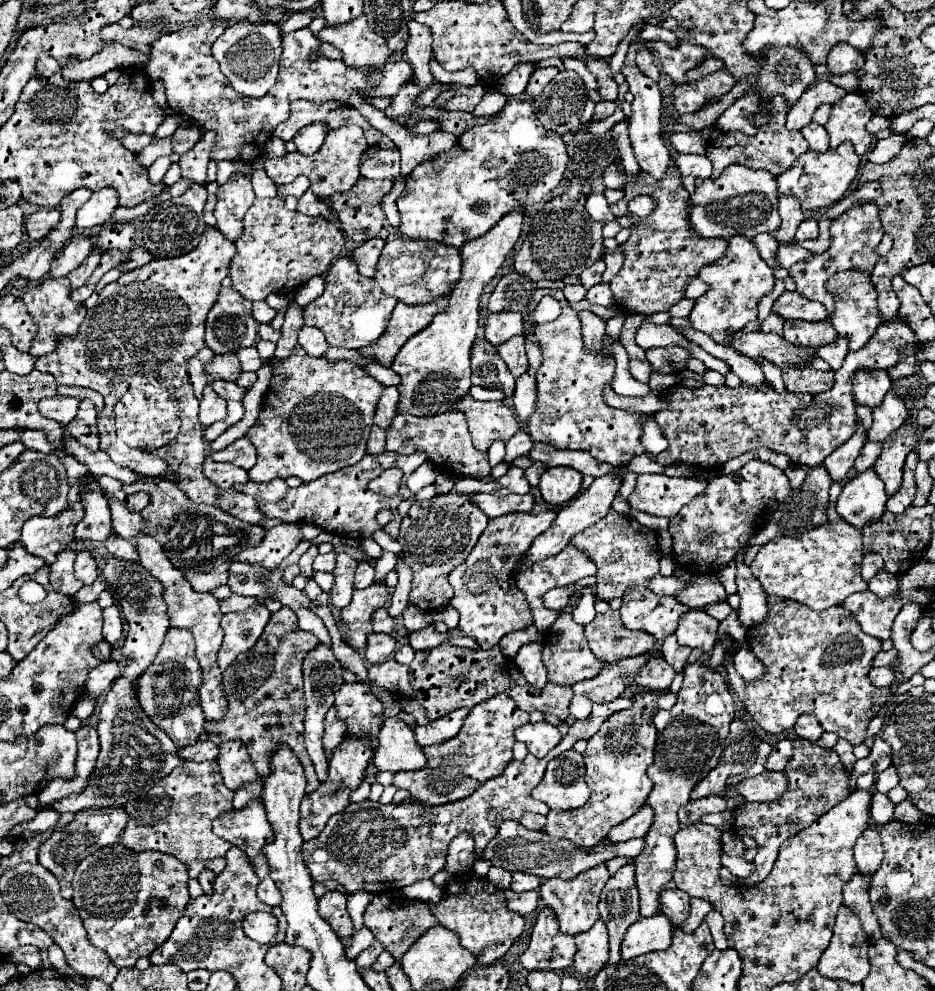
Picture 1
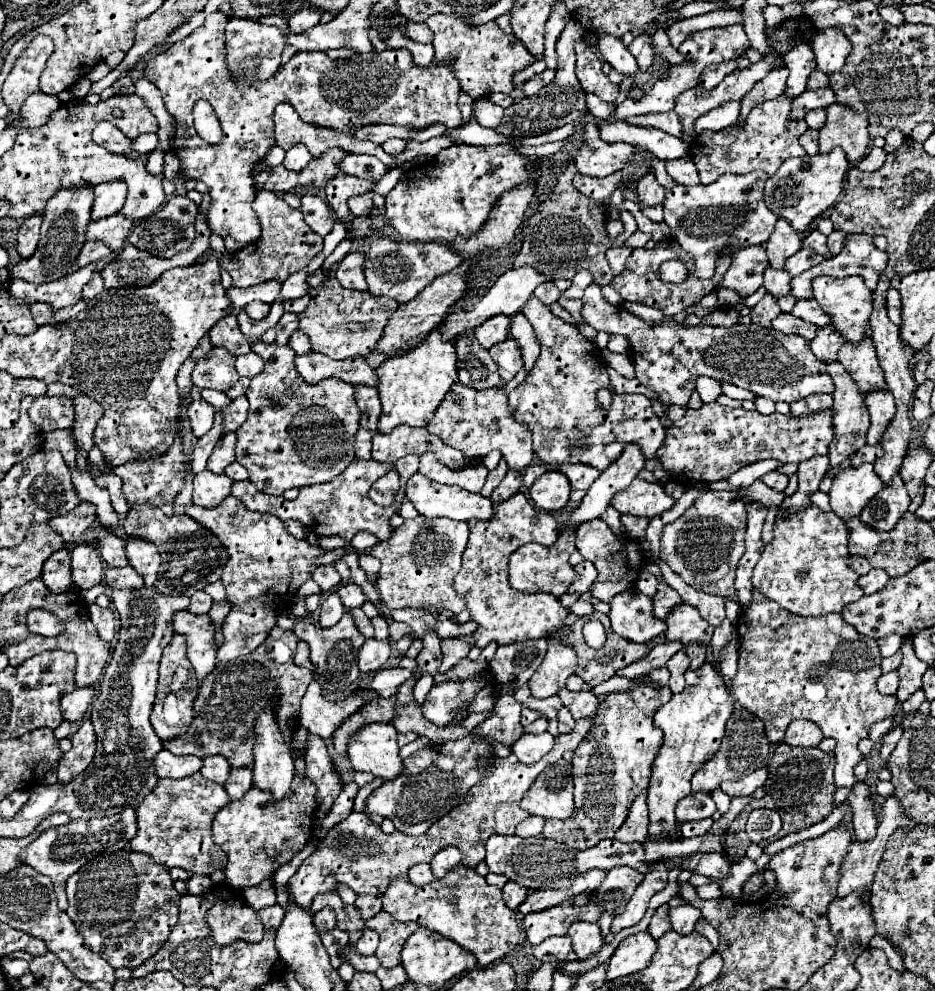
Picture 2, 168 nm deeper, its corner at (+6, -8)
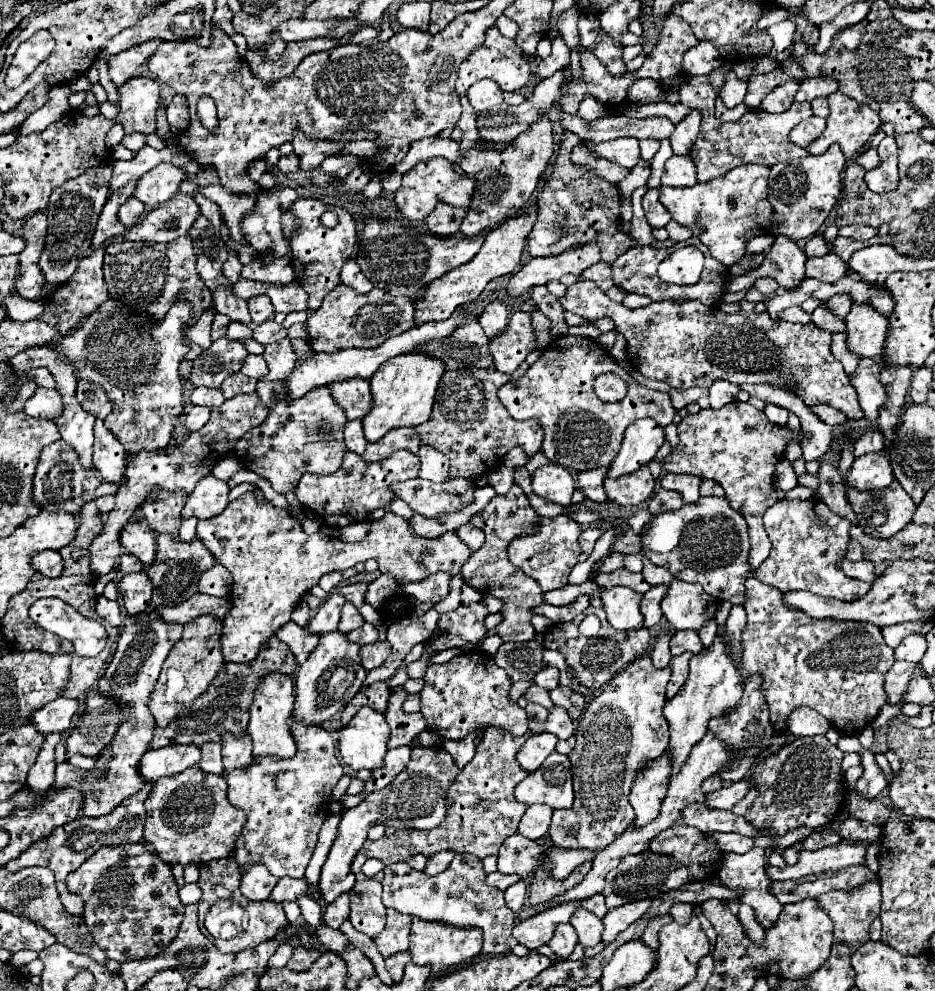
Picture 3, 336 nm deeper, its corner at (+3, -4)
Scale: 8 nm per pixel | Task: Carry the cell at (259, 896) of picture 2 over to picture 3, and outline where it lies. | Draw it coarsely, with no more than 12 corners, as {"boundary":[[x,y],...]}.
{"boundary":[[251,868],[241,878],[249,900],[267,900],[277,878],[267,868]]}

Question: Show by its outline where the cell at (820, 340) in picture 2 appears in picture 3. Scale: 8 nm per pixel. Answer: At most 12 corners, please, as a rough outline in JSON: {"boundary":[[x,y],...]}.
{"boundary":[[823,302],[811,314],[819,330],[845,332],[845,320],[833,316]]}

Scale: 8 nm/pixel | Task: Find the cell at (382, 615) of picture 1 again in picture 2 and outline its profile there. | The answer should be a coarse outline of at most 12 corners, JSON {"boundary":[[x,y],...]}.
{"boundary":[[352,608],[356,628],[366,638],[374,636],[370,618],[362,608]]}

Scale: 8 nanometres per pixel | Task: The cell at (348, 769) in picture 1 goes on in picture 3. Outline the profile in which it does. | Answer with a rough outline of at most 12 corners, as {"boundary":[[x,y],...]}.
{"boundary":[[385,682],[361,690],[343,710],[341,724],[369,706],[385,712],[389,688]]}

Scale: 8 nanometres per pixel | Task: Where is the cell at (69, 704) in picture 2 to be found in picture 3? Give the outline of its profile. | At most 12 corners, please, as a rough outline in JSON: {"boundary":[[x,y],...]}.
{"boundary":[[57,698],[33,714],[39,732],[65,732],[79,702]]}

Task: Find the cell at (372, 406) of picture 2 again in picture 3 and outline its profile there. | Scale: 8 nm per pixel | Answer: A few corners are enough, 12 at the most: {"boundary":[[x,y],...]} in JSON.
{"boundary":[[369,380],[329,384],[349,420],[363,420],[373,408]]}

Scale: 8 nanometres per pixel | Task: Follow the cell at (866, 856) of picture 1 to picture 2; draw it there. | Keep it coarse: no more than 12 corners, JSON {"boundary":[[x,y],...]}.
{"boundary":[[856,782],[846,802],[858,842],[872,840],[876,816],[868,784]]}

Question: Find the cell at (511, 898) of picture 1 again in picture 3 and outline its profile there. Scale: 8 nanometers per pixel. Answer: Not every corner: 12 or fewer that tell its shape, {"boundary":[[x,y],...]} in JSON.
{"boundary":[[591,862],[565,880],[549,880],[541,868],[529,886],[529,904],[539,906],[577,886]]}

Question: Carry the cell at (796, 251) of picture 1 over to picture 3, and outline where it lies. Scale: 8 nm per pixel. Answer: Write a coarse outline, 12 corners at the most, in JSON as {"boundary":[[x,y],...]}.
{"boundary":[[815,234],[805,244],[807,258],[829,254],[821,234]]}

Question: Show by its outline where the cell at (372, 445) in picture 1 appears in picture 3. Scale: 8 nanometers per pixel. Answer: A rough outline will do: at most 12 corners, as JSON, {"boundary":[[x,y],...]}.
{"boundary":[[351,420],[345,426],[345,446],[363,454],[369,442],[363,422]]}

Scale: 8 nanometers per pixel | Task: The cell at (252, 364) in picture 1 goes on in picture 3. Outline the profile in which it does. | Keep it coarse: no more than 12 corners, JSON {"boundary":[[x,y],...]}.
{"boundary":[[249,354],[241,372],[259,380],[267,374],[263,356]]}

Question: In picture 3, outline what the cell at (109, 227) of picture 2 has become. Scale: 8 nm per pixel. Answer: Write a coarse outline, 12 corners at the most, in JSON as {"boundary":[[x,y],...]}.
{"boundary":[[129,198],[119,208],[119,222],[131,228],[145,206]]}

